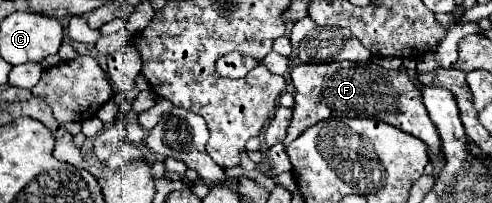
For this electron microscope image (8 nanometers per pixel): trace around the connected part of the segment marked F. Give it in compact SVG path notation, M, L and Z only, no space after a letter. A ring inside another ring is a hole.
M325 62L325 64L299 64L291 70L291 84L295 88L293 120L287 130L285 146L289 146L305 128L325 118L373 118L387 122L415 138L423 140L435 154L441 152L441 138L437 126L429 118L421 100L421 90L401 70L385 70L373 62Z

